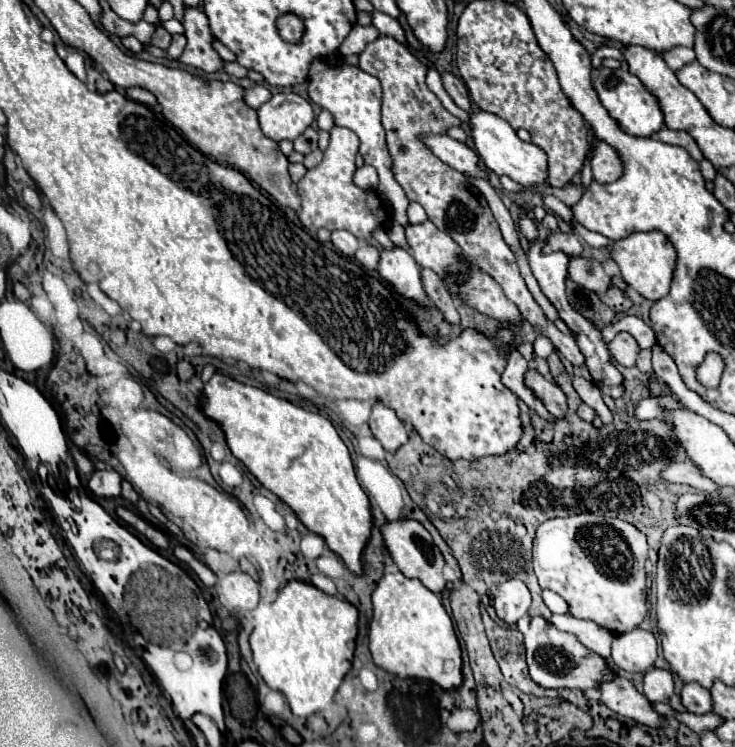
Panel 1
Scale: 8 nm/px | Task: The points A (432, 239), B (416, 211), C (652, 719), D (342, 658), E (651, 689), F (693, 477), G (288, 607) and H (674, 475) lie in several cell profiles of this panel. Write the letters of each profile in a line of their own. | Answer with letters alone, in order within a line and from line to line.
A
B
C
D G
E
F H

